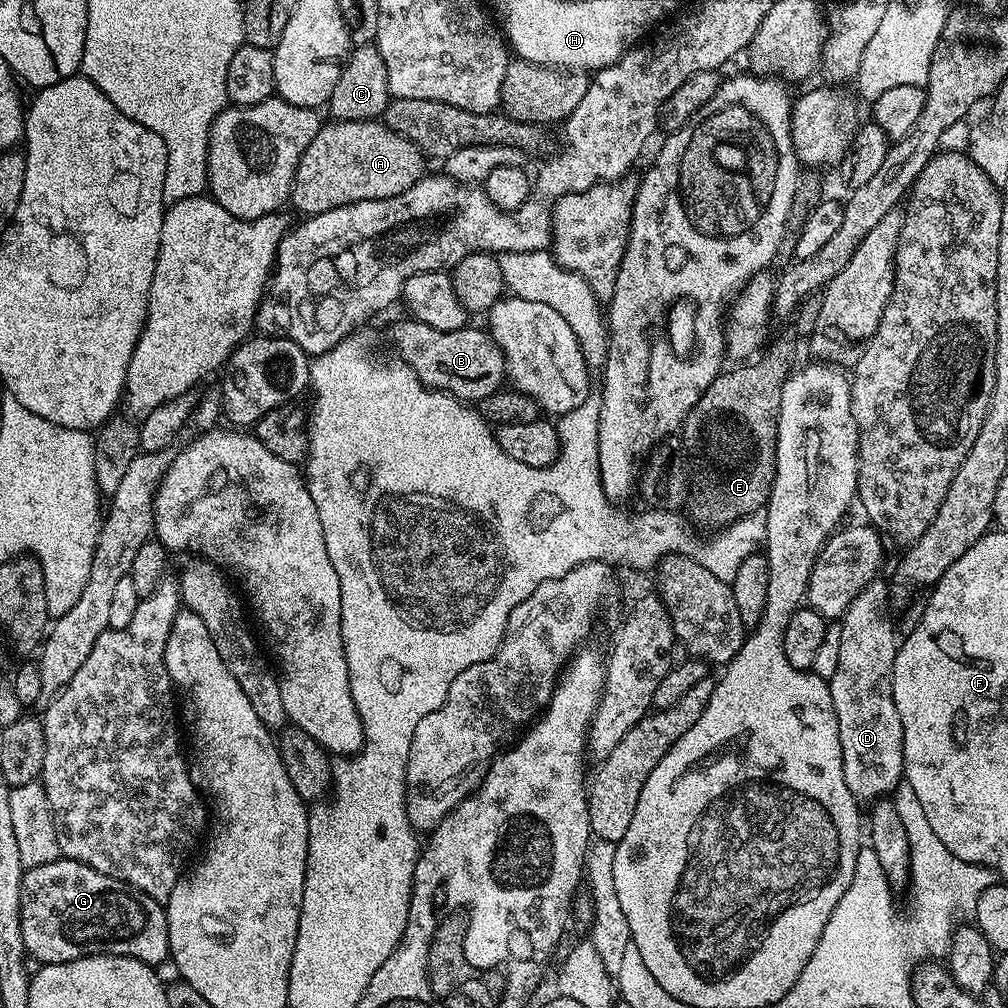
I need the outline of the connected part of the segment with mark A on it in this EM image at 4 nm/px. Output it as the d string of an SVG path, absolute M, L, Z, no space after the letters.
M338 120L325 123L314 134L314 142L306 146L306 154L298 162L296 180L292 183L291 207L304 212L305 217L317 216L338 206L357 204L367 200L381 200L410 190L425 175L426 157L414 142L402 134L390 130L380 120Z

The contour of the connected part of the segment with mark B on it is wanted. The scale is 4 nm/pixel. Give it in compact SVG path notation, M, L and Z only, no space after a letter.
M411 318L405 321L405 324L400 324L396 328L396 348L400 351L399 359L411 366L414 374L428 388L446 392L449 396L455 396L457 400L479 402L482 398L501 391L505 387L504 355L500 353L500 347L493 342L487 331L480 329L479 332L478 329L472 328L473 326L465 326L458 330L434 330L434 326L426 326Z

